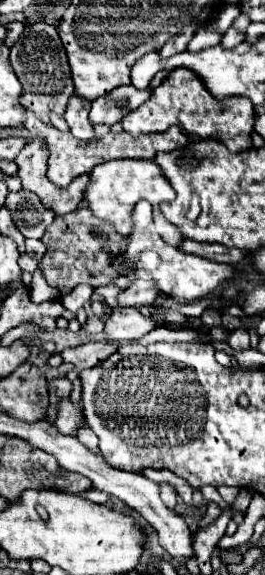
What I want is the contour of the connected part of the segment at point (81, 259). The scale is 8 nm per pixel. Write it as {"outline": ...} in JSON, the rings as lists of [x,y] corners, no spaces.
{"outline":[[[89,207],[55,217],[55,221],[45,229],[43,243],[49,243],[49,251],[45,253],[39,269],[47,283],[61,295],[71,293],[79,283],[101,287],[113,283],[121,275],[115,267],[115,257],[123,255],[123,249],[127,249],[127,237],[115,233],[115,227],[109,221],[99,221]]]}

